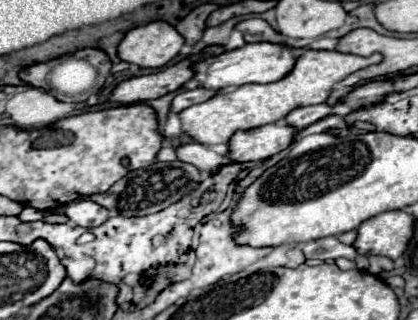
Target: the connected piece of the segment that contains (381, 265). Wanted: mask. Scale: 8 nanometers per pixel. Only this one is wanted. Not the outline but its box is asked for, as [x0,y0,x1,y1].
[369,255,393,275]

